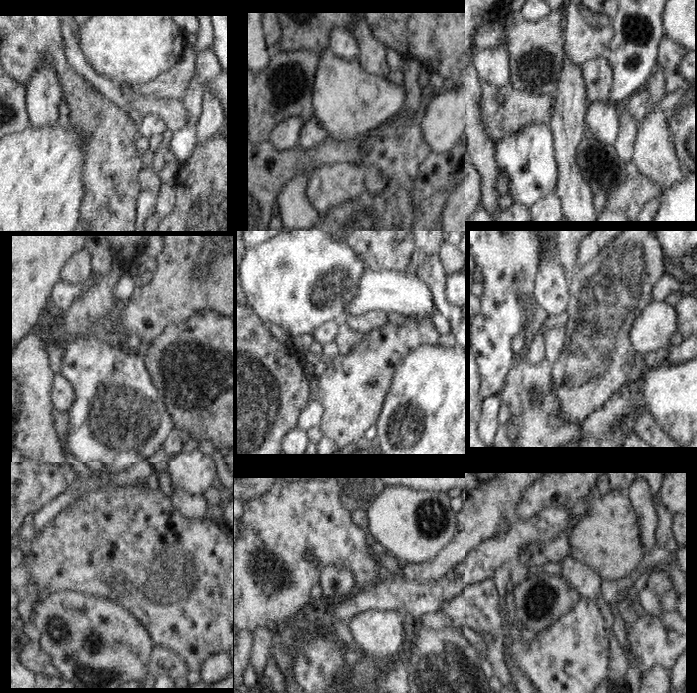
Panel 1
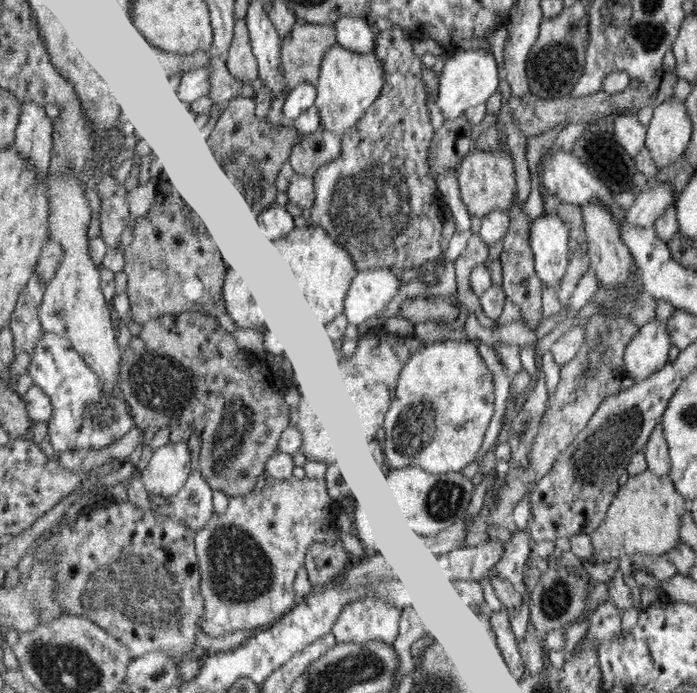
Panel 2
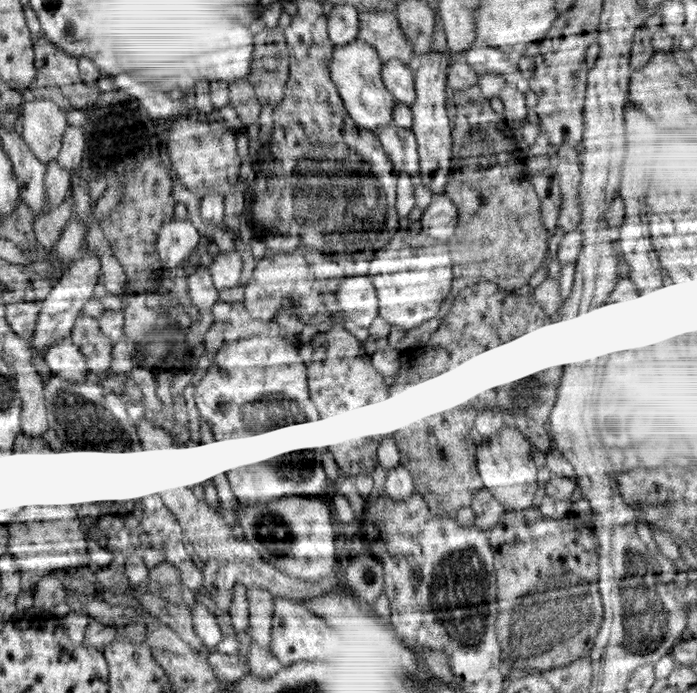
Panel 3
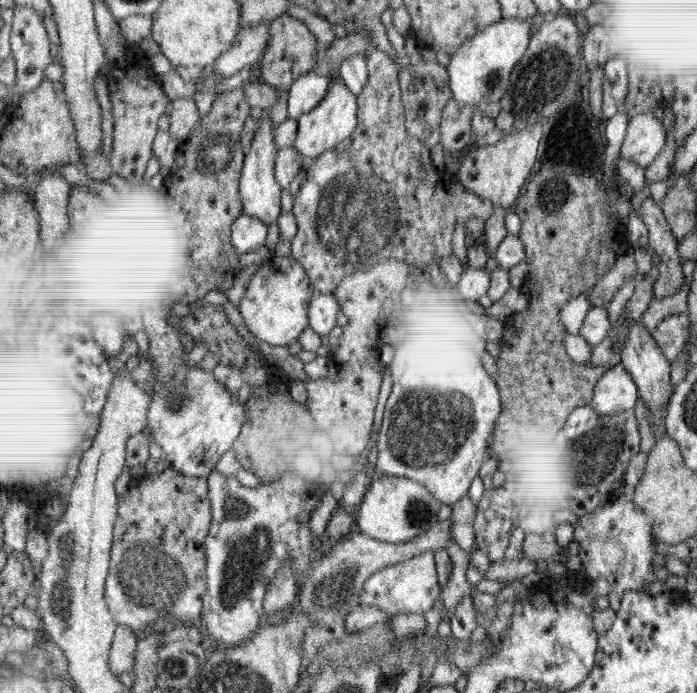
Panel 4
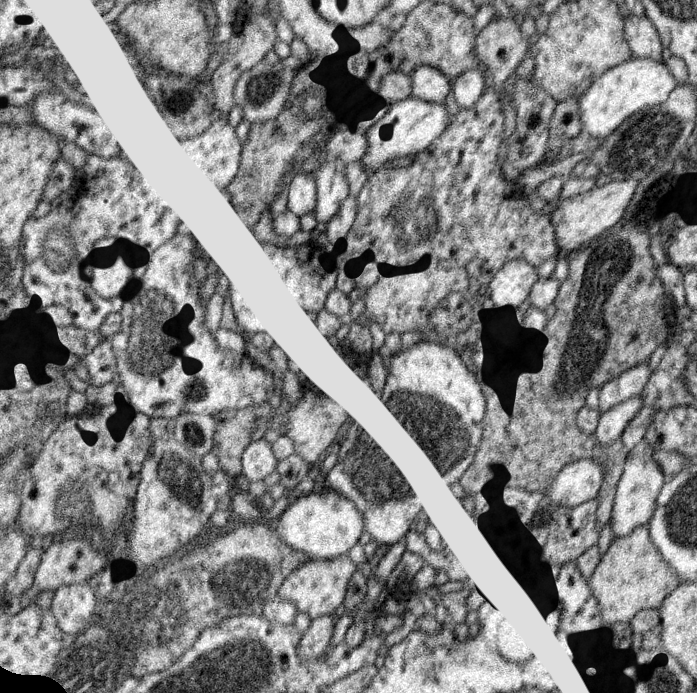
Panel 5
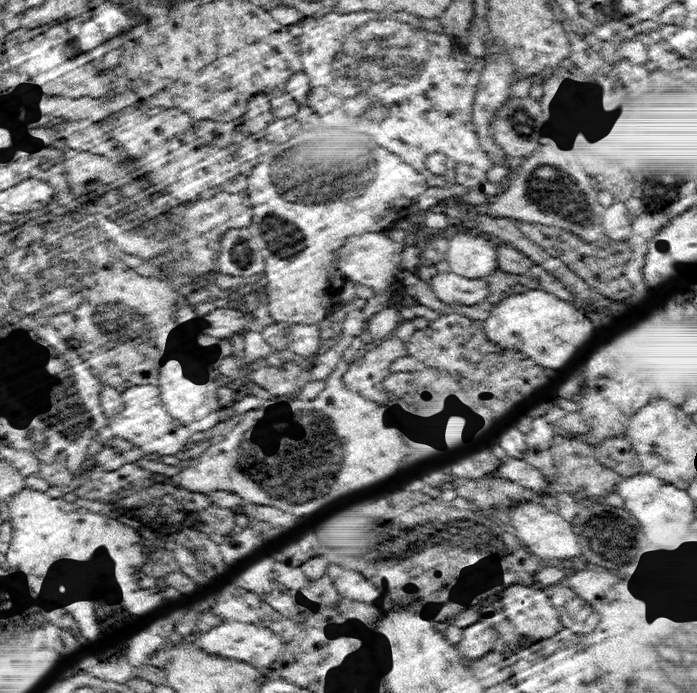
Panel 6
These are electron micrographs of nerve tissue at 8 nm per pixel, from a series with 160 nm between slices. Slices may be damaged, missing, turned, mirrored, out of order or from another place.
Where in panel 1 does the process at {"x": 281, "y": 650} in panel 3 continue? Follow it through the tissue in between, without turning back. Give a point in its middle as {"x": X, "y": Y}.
{"x": 380, "y": 633}

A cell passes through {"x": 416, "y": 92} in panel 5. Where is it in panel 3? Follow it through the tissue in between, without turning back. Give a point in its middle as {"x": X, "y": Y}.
{"x": 398, "y": 77}

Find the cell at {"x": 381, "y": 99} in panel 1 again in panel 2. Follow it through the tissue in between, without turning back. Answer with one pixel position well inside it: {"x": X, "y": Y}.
{"x": 347, "y": 82}

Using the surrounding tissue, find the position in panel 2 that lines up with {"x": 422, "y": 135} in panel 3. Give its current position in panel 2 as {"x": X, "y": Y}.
{"x": 287, "y": 139}

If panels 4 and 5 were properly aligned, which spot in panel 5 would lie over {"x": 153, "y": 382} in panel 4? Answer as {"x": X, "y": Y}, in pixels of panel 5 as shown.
{"x": 138, "y": 326}

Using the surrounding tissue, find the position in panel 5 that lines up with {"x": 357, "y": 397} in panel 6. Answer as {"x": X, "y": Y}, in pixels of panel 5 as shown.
{"x": 387, "y": 352}

